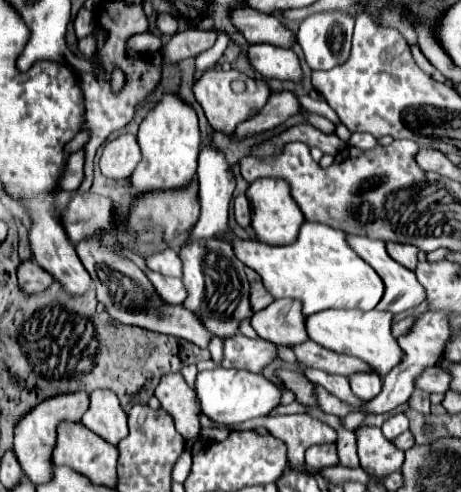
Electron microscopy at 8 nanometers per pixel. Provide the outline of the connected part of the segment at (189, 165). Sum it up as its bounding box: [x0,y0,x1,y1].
[130,93,200,195]

